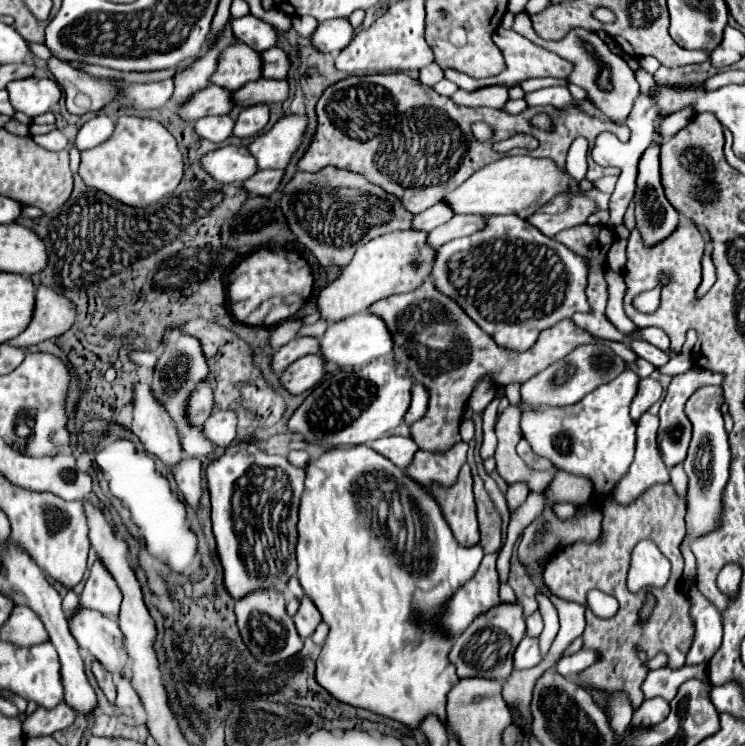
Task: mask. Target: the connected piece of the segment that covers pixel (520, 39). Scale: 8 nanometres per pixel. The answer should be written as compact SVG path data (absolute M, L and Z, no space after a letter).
M498 28L496 34L494 34L494 40L496 44L500 46L500 50L504 52L504 58L506 58L506 70L500 72L500 76L492 76L492 78L480 78L480 80L474 80L458 70L444 70L444 76L448 80L452 80L458 88L466 90L466 92L476 92L480 88L486 88L486 86L498 86L498 84L504 84L504 86L516 86L524 80L530 80L530 78L544 78L544 76L570 76L572 74L572 62L556 56L554 52L548 52L548 50L540 50L540 46L532 44L530 40L526 40L524 36L520 36L518 32L514 30L506 30L506 28Z

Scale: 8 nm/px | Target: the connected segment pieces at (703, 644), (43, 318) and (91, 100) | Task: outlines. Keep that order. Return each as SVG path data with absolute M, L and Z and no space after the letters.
M696 586L688 588L688 600L690 600L690 616L696 632L692 646L686 654L685 664L704 664L722 644L724 620L722 620L722 612L716 606L712 606L704 596L700 596Z
M38 286L36 292L36 316L32 324L20 334L16 340L10 340L10 346L24 348L36 346L54 336L62 336L76 322L76 304L68 300L64 294L52 290L50 286Z
M52 58L48 66L50 72L54 74L54 80L66 92L66 108L70 114L82 116L86 112L98 112L102 106L116 98L118 92L116 82L88 76L74 64L60 62L58 58Z

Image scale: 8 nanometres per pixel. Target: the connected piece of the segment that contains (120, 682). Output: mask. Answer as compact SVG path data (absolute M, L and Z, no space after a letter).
M118 678L116 680L116 688L118 688L118 698L116 698L116 706L118 708L128 708L128 706L140 706L140 696L136 690L132 690L130 680L126 678Z

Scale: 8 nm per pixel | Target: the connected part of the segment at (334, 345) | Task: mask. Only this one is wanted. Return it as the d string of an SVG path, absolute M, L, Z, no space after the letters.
M364 310L358 314L352 314L344 320L338 320L334 324L328 326L326 334L320 338L320 354L326 358L326 362L336 362L340 366L364 366L368 360L376 358L376 356L386 356L392 354L392 334L386 326L386 322Z

